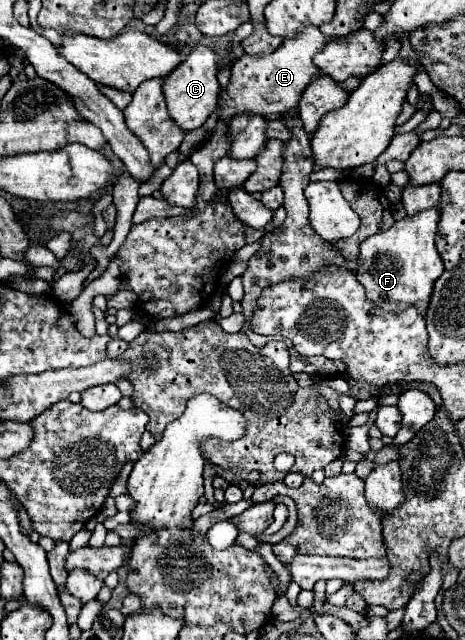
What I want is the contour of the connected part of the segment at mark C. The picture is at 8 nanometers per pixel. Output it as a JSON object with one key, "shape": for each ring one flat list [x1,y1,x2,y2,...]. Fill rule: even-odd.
{"shape":[[198,45,168,75,168,85,164,85,164,95,168,97,168,113,172,113,174,121,184,131,198,129,208,119,208,115,216,109,218,95,220,95,220,83,216,79,218,69,220,69,218,53,214,49,210,49,210,47]]}

